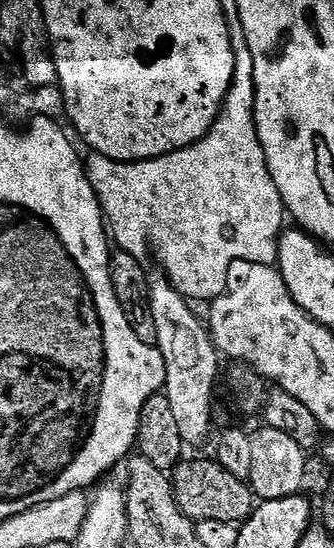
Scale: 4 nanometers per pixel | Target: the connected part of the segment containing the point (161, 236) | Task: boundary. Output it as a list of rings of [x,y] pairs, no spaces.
[[[239,27],[232,29],[232,50],[236,56],[234,63],[234,75],[232,86],[228,92],[228,98],[224,101],[224,108],[221,109],[219,117],[212,125],[211,131],[201,141],[188,145],[185,149],[175,149],[173,153],[167,153],[161,157],[152,157],[148,161],[115,161],[101,153],[89,152],[86,157],[86,172],[90,183],[94,187],[96,197],[100,200],[100,209],[104,212],[104,220],[110,230],[110,237],[113,242],[121,245],[123,252],[128,255],[135,254],[135,249],[140,249],[144,244],[152,248],[158,264],[164,268],[163,275],[168,284],[177,290],[181,296],[191,299],[193,302],[204,301],[210,303],[215,297],[224,294],[228,287],[228,268],[236,261],[248,261],[257,267],[268,267],[277,260],[277,242],[285,228],[286,210],[284,200],[278,191],[278,187],[272,182],[272,176],[268,170],[268,164],[264,158],[264,148],[256,134],[256,88],[254,87],[254,59],[250,55],[250,47],[244,38],[244,32]]]

